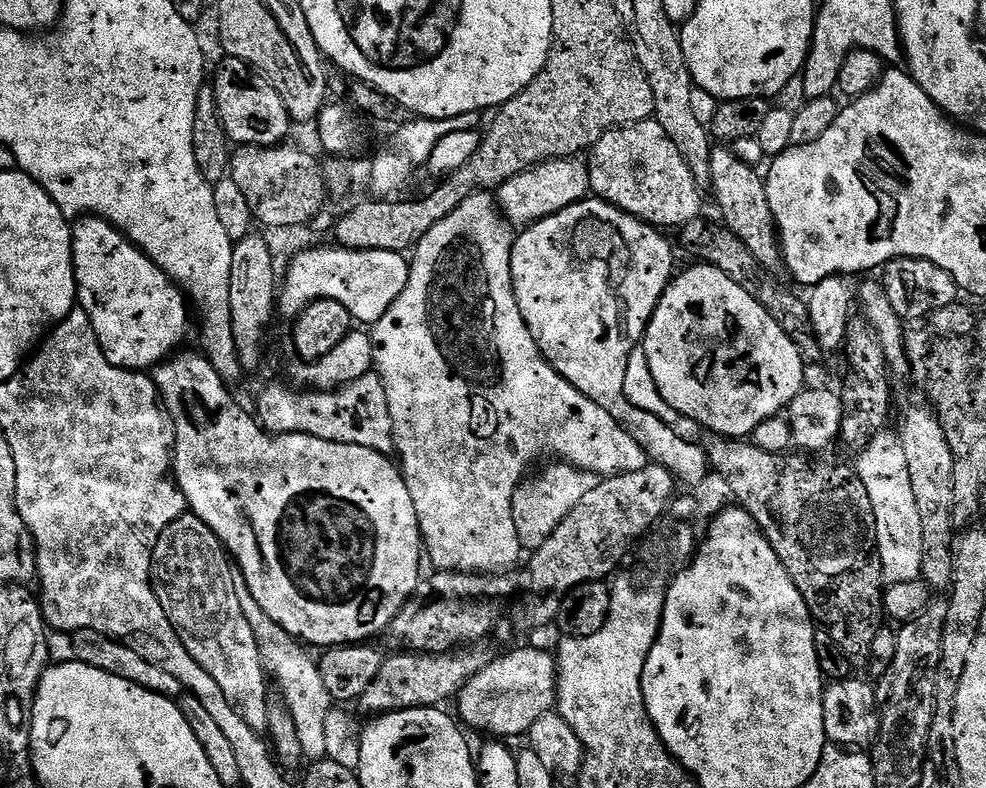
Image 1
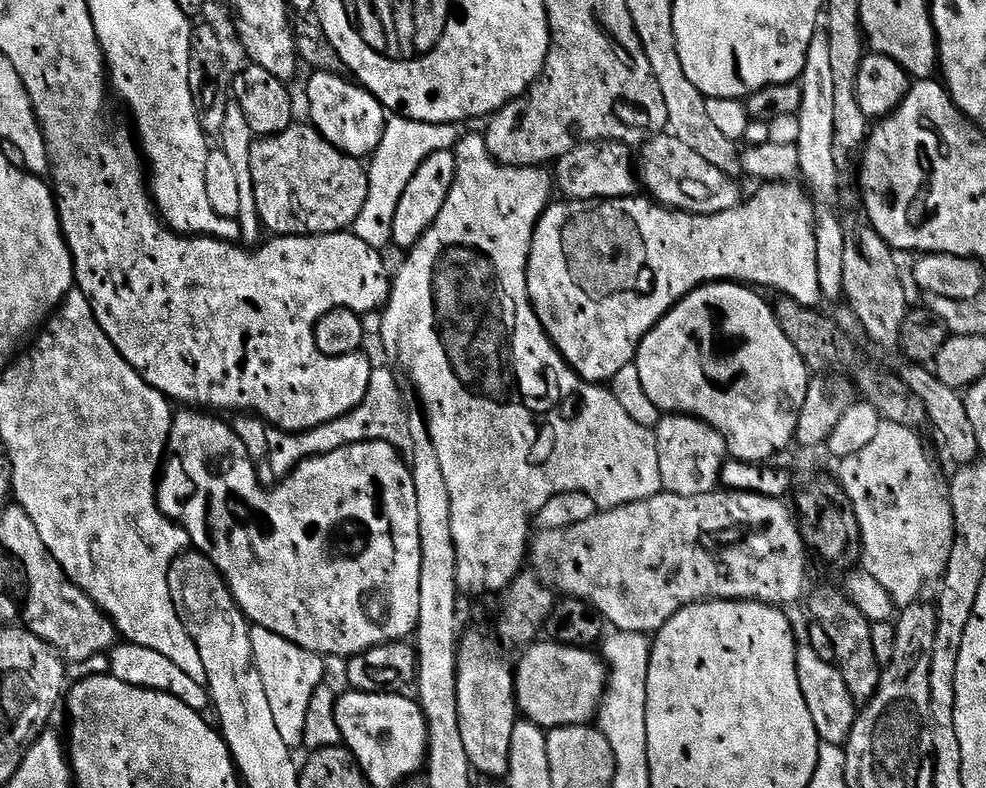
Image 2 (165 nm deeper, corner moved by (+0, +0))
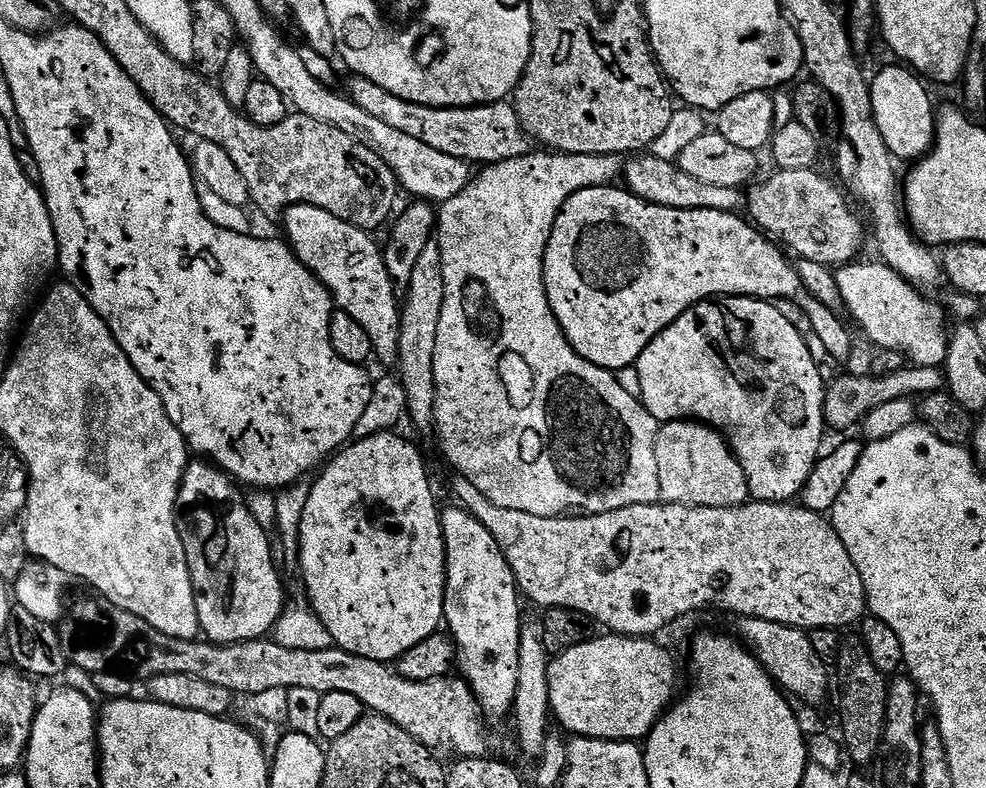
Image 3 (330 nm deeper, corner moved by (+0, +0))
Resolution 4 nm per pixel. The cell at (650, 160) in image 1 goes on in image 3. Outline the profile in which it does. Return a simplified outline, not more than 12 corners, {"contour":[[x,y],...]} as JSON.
{"contour":[[781,168],[751,223],[801,260],[853,263],[866,228],[835,179]]}

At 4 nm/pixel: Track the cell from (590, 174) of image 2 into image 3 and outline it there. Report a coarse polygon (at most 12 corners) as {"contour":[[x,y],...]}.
{"contour":[[636,154],[627,191],[678,210],[736,212],[738,188],[698,182],[679,163]]}

